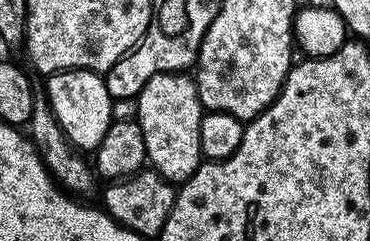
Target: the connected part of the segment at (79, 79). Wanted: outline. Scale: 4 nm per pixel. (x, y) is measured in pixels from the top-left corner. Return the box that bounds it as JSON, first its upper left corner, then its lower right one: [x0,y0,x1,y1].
[45,68,113,150]

